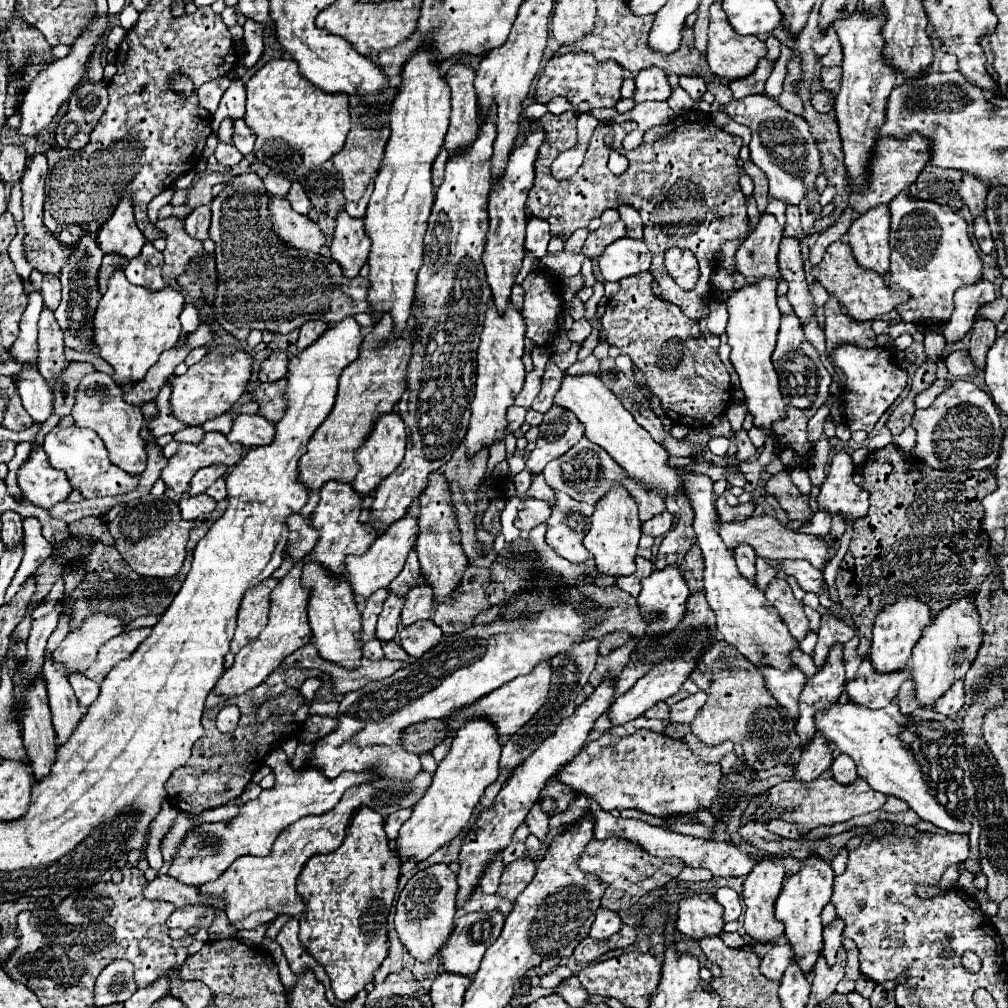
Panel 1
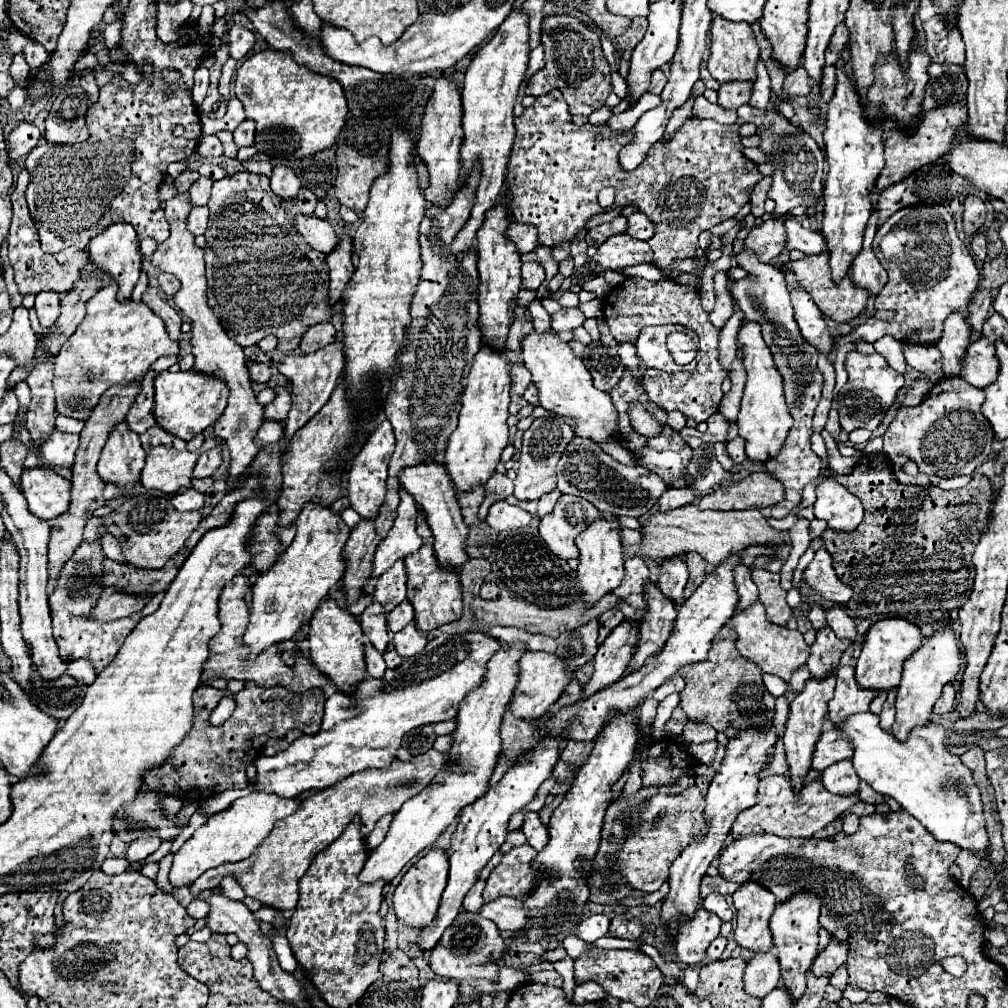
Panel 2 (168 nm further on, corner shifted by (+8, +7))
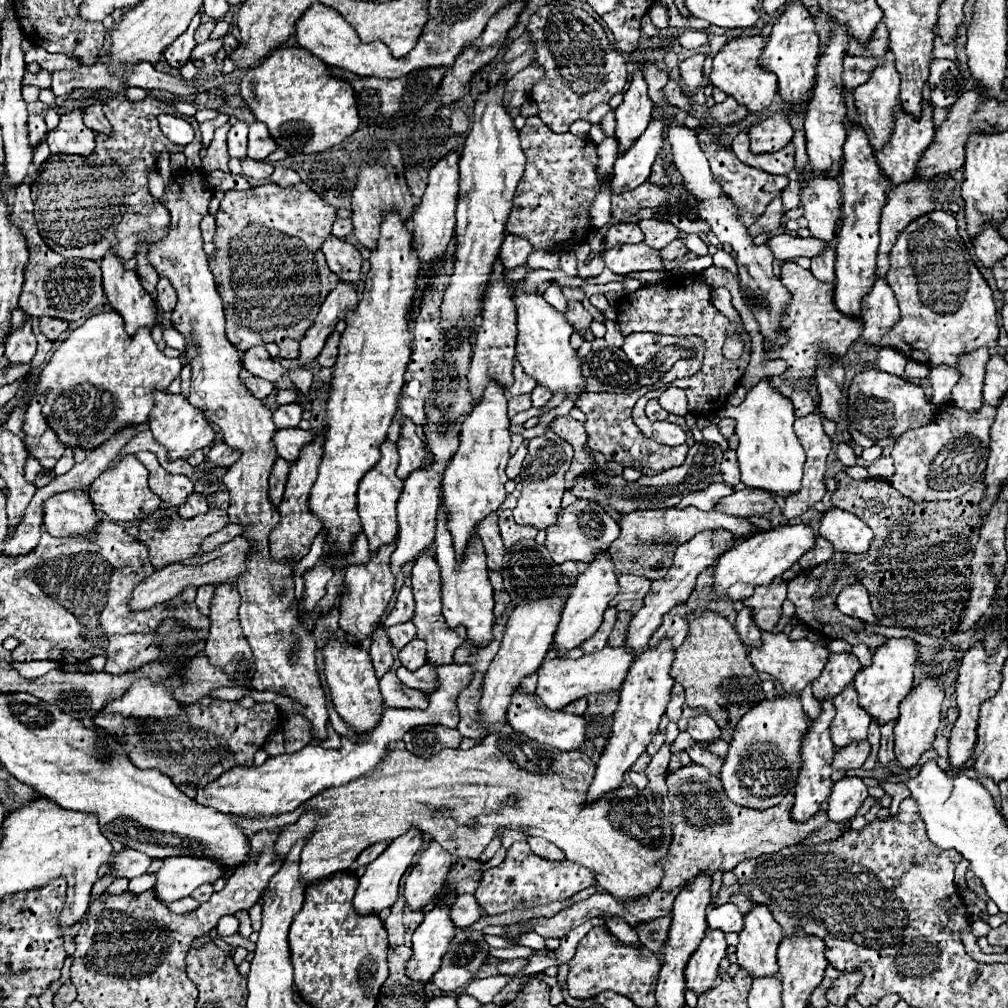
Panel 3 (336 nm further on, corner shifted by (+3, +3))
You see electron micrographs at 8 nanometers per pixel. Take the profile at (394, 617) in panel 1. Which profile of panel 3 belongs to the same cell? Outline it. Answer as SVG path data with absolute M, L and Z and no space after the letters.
M380 623L372 637L370 637L370 657L376 669L376 677L382 677L394 663L394 655L392 655L392 643L386 635L386 627Z

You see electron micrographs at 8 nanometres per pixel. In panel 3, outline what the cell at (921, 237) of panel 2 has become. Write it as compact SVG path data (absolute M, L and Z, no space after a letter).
M932 211L926 213L904 231L900 231L892 251L888 253L890 269L888 269L888 285L892 287L898 307L900 307L900 321L888 335L884 335L884 347L892 347L906 355L908 359L914 359L918 363L926 365L950 365L954 367L958 361L958 355L964 351L972 351L978 347L996 347L998 339L998 317L996 317L996 305L992 297L992 289L974 265L962 237L956 229L956 219L952 213L946 211Z

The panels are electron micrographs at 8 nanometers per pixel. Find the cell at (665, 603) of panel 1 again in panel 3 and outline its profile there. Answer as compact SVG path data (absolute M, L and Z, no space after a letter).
M664 637L664 639L660 639L660 643L656 647L648 647L646 651L642 651L636 657L636 661L632 663L632 667L624 679L624 685L620 689L618 707L612 715L614 723L612 723L610 737L598 759L594 779L588 789L588 805L598 801L602 795L612 793L618 787L622 787L626 771L636 763L636 759L646 751L652 737L658 733L658 723L666 711L666 703L670 699L670 689L674 685L674 679L670 677L670 665L674 661L674 655L676 653L674 653L672 641L668 637Z

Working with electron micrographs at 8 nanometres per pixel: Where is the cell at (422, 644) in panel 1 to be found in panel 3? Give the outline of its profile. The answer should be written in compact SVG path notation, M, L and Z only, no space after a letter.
M414 637L410 643L406 643L400 653L398 653L398 659L400 663L410 669L410 671L416 671L418 667L422 667L426 663L426 643L420 641L418 637Z

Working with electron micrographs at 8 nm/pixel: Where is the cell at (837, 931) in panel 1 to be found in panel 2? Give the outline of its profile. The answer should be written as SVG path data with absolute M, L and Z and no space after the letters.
M831 939L825 951L819 953L819 957L815 959L811 971L815 977L821 977L821 975L831 977L845 963L847 963L847 943L835 943L835 939Z

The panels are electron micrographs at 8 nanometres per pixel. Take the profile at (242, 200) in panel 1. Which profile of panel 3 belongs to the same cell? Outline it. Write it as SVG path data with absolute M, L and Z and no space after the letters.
M264 183L250 187L248 191L226 191L216 213L214 253L210 257L210 271L218 285L218 293L224 301L226 335L238 351L248 351L258 345L276 343L282 359L300 357L300 339L304 331L314 323L324 293L316 293L316 275L324 275L328 263L322 253L322 241L330 235L330 227L336 219L336 209L320 199L308 185L298 183L292 187L278 187L276 183Z

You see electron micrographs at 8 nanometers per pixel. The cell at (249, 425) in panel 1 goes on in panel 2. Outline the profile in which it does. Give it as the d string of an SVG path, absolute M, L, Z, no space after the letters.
M263 421L261 429L255 435L255 443L257 443L257 447L275 445L277 441L281 441L283 433L285 433L283 423L279 423L279 421Z

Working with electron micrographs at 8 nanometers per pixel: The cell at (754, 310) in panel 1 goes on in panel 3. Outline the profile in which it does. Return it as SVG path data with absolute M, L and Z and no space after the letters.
M770 377L760 379L740 405L724 405L724 411L718 415L736 419L736 435L740 437L740 447L736 451L744 485L778 495L796 493L800 489L806 455L794 433L794 407L790 399L784 399L784 395L776 391Z

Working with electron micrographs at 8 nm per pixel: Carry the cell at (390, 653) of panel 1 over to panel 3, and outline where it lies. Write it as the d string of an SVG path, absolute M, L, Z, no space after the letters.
M400 665L396 669L396 675L398 679L408 685L408 687L414 687L414 689L424 689L424 691L432 691L432 687L436 685L436 673L434 673L434 667L432 665L424 665L420 667L418 671L408 671L404 665Z

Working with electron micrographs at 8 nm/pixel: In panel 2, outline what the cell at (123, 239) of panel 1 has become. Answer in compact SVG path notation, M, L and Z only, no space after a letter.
M115 223L89 243L91 261L103 269L117 285L119 301L129 301L141 273L141 253L137 233L127 223Z

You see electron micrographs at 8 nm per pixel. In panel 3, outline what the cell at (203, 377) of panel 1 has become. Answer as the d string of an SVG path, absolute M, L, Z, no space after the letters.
M156 391L154 393L154 409L150 411L148 425L154 433L154 439L168 449L170 461L174 461L178 457L186 459L196 449L204 449L206 445L210 445L214 441L214 429L212 429L208 417L198 407L190 407L190 401L182 393L174 395L168 391Z

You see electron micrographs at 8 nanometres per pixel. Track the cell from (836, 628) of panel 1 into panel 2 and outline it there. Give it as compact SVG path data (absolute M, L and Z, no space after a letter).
M829 627L817 631L817 641L811 645L811 655L807 659L807 669L813 679L829 677L837 665L841 655L847 651L851 643L847 639L839 639Z

